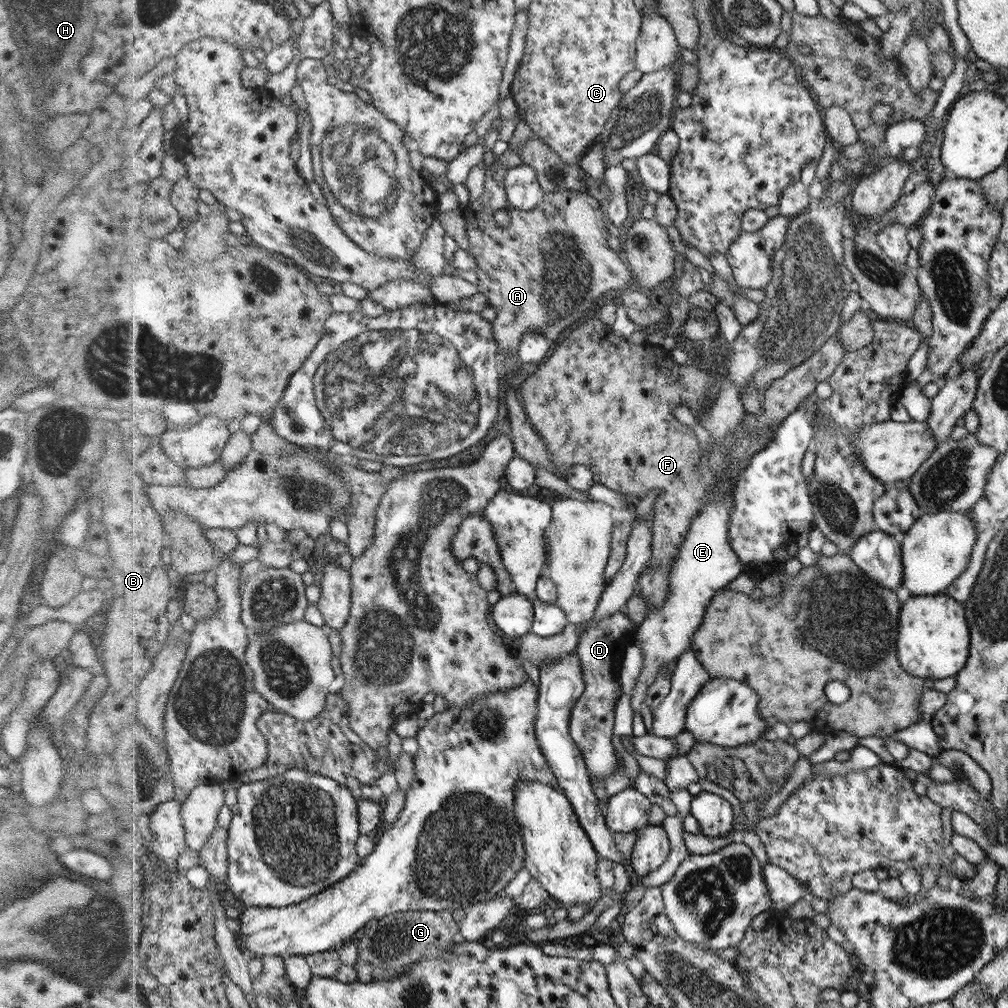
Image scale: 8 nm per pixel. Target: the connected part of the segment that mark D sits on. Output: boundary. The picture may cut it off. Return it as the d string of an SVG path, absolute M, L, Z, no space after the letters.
M624 611L617 612L604 620L591 622L580 636L576 652L579 654L581 673L584 677L585 689L575 702L569 720L569 733L578 745L590 780L608 778L617 771L620 764L618 752L612 745L612 729L615 722L615 704L621 695L619 671L623 649L630 644L636 635L631 620Z

